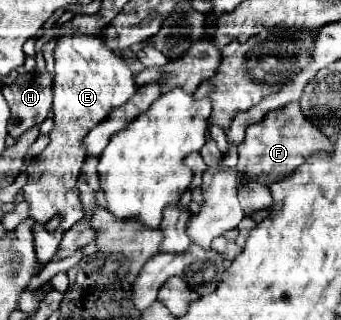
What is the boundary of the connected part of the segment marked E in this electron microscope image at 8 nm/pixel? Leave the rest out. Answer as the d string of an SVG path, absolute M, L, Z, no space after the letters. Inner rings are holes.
M73 35L73 37L61 37L57 41L57 47L55 47L55 81L53 81L53 121L55 121L55 127L49 133L51 143L35 159L35 163L27 167L29 179L27 179L27 185L23 187L25 201L29 203L29 217L33 219L35 253L37 253L37 261L41 263L41 267L45 267L55 257L55 251L59 247L59 241L61 241L63 233L69 231L75 223L83 221L83 217L85 217L85 211L83 211L83 205L79 203L79 191L76 187L79 171L81 171L86 159L86 151L83 145L85 135L97 123L101 123L115 107L125 105L133 93L135 93L135 87L133 87L131 69L127 67L123 57L115 55L111 49L105 47L103 37ZM53 217L59 217L59 225L57 225L55 233L49 233L47 223Z

